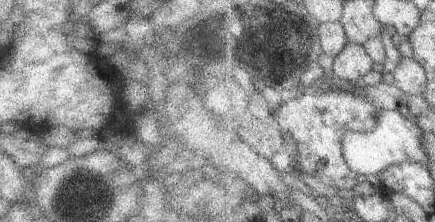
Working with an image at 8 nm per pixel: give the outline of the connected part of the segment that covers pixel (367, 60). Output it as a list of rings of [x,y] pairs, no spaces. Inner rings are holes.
[[[351,43],[345,50],[336,56],[332,72],[340,79],[355,82],[367,76],[375,66],[375,59],[369,54],[365,45]]]

